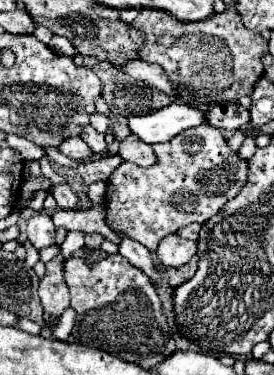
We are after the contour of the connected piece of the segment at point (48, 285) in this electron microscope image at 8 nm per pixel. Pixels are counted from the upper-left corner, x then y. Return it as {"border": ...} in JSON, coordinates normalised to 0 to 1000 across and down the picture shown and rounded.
{"border":[[[215,677],[172,699],[172,725],[142,752],[142,795],[157,827],[179,848],[215,848],[223,832],[252,816],[252,773],[230,747],[230,677]]]}

